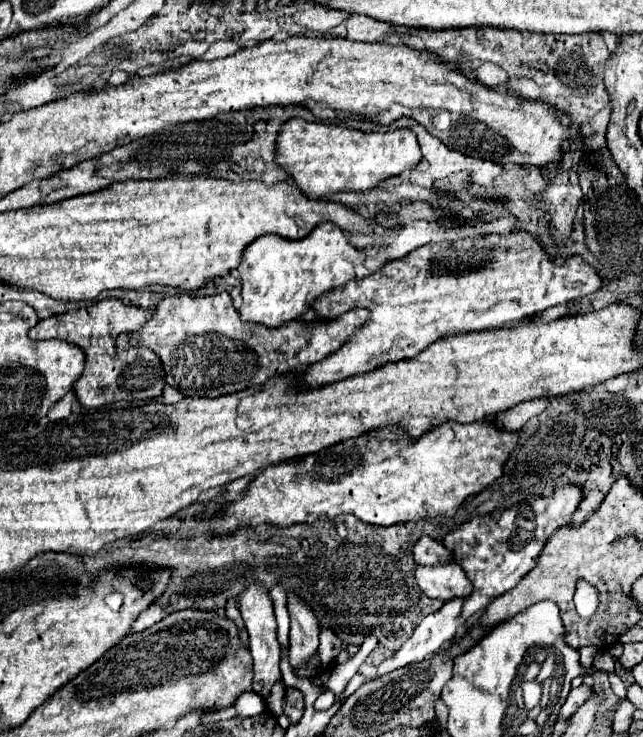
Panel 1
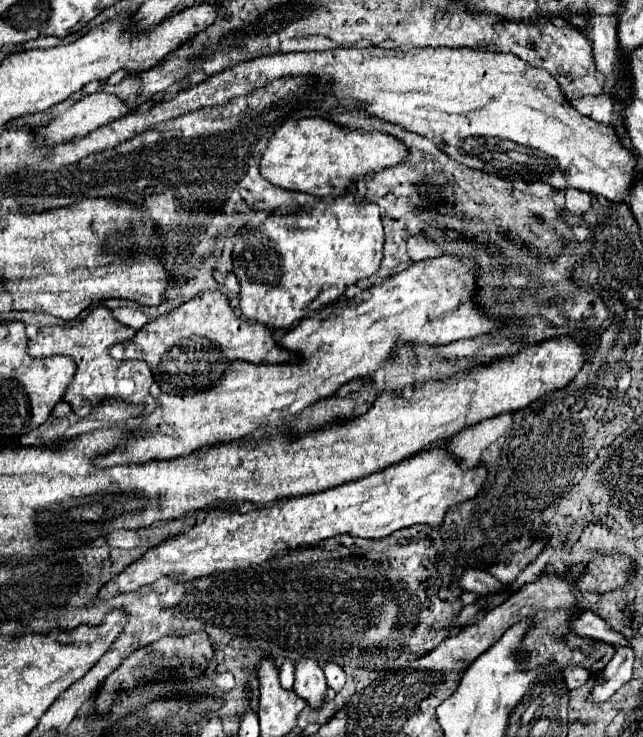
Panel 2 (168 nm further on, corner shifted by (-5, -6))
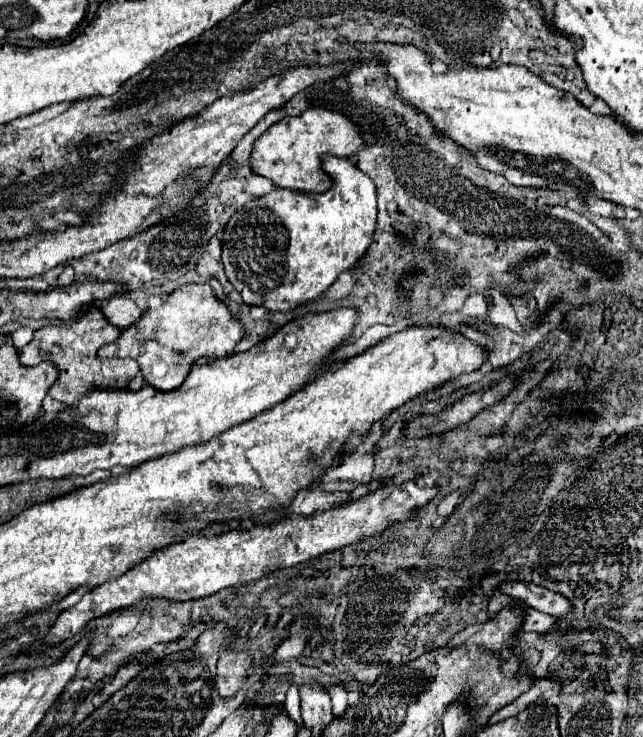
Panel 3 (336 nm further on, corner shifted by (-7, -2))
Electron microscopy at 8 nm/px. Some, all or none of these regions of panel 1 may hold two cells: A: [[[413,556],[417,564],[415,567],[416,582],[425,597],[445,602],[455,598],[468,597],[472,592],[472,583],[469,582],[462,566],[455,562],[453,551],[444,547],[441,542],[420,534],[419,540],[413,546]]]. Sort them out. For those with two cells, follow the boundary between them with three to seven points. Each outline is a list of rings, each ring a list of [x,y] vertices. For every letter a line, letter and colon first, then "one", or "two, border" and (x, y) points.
A: two, border (454, 562), (451, 561), (441, 565), (417, 565)

